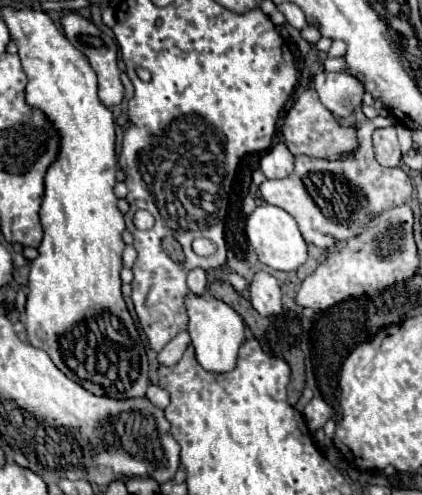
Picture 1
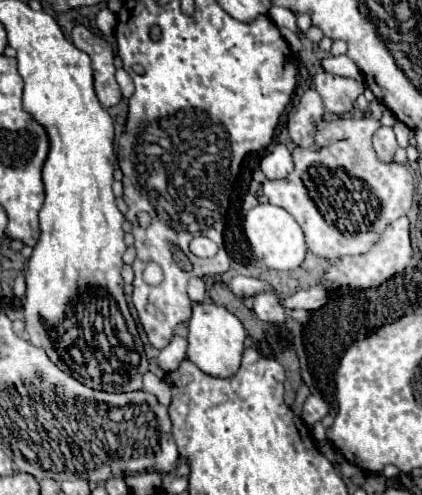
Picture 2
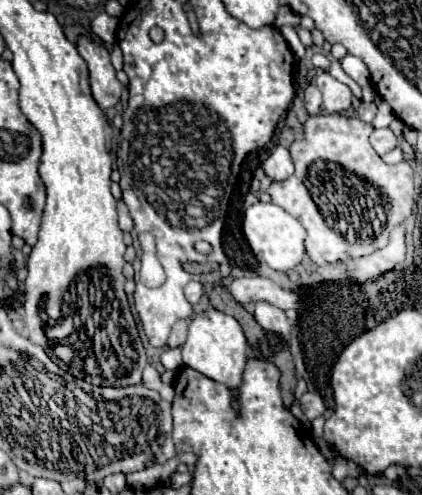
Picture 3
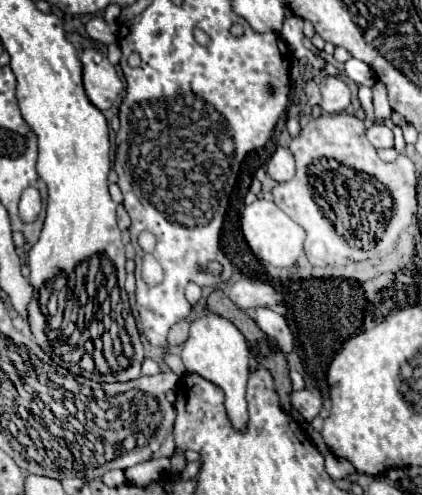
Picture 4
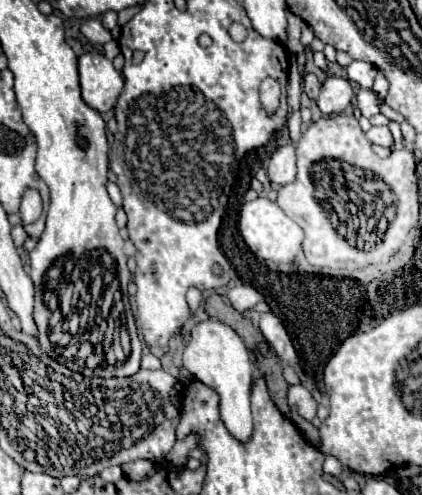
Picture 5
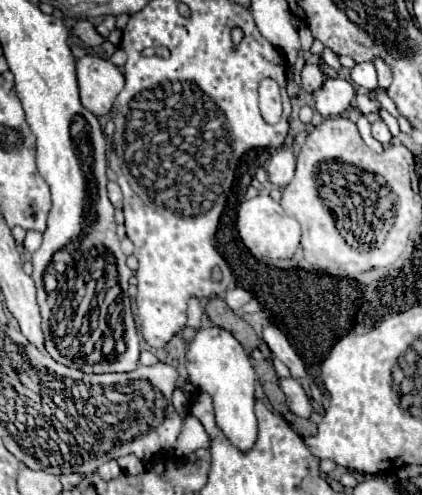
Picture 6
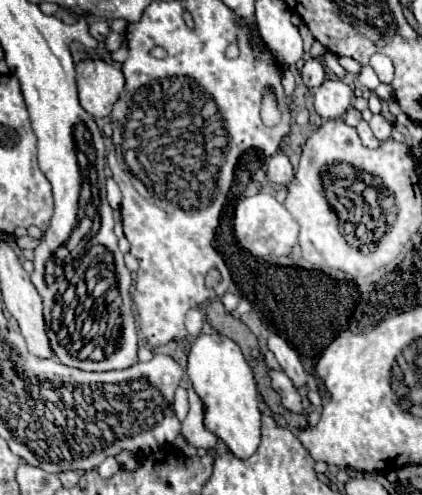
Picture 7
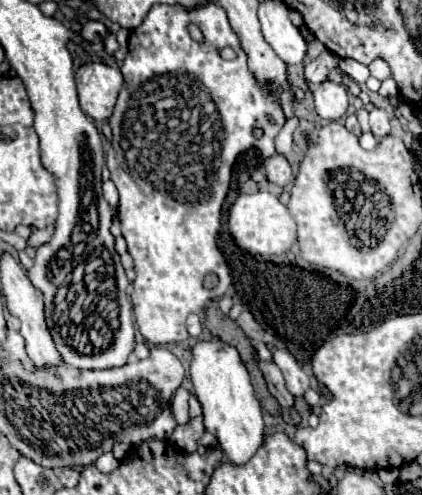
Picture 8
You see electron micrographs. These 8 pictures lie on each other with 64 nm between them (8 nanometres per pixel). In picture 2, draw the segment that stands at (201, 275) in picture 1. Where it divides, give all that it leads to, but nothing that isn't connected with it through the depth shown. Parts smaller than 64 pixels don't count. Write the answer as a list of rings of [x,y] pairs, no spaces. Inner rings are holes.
[[[190,278],[188,282],[188,296],[192,302],[202,302],[204,296],[206,296],[206,284],[202,278]]]

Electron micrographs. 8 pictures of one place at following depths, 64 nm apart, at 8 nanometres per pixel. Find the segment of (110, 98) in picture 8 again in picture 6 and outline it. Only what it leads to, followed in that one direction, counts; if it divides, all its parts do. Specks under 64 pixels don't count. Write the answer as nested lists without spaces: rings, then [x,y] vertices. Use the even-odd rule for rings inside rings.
[[[86,54],[76,62],[80,100],[96,116],[110,112],[116,96],[124,88],[122,70],[110,60]]]

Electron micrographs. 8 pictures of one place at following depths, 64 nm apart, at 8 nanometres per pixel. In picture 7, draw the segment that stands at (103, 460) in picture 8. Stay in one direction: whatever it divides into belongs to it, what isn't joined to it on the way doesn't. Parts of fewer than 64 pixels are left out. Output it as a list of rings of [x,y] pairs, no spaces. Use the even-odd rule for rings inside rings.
[[[106,458],[106,460],[98,466],[98,474],[100,474],[100,476],[104,476],[104,478],[114,476],[118,470],[120,470],[120,466],[118,466],[118,462],[116,462],[114,458]]]

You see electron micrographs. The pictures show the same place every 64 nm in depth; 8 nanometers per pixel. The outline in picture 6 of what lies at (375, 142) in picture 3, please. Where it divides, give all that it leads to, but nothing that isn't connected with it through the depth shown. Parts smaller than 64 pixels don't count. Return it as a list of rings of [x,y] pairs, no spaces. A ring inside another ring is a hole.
[[[374,122],[374,124],[372,124],[372,136],[374,136],[380,144],[384,144],[384,146],[388,146],[388,144],[392,142],[392,134],[390,134],[386,122]]]

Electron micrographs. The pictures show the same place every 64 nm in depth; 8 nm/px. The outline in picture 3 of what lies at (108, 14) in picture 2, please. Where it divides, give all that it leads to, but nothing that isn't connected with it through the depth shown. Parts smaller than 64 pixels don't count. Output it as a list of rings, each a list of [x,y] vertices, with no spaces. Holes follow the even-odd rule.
[[[105,11],[100,12],[91,22],[91,30],[104,43],[112,44],[116,41],[116,30],[119,19],[109,16]]]

